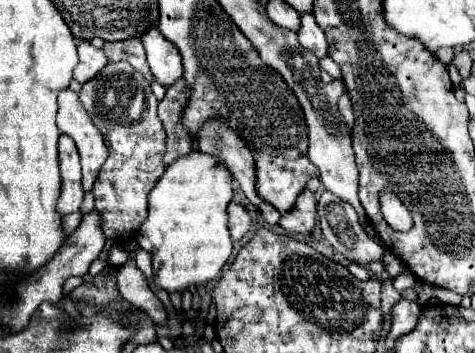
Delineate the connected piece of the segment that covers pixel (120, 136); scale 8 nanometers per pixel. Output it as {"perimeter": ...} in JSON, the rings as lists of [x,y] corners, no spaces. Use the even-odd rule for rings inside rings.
{"perimeter":[[[119,61],[105,65],[97,79],[85,83],[79,91],[79,99],[103,133],[109,149],[109,157],[93,187],[95,209],[103,215],[103,233],[113,241],[131,239],[145,221],[147,195],[165,171],[161,161],[161,153],[165,151],[165,131],[157,117],[157,97],[139,71],[127,61]]]}

